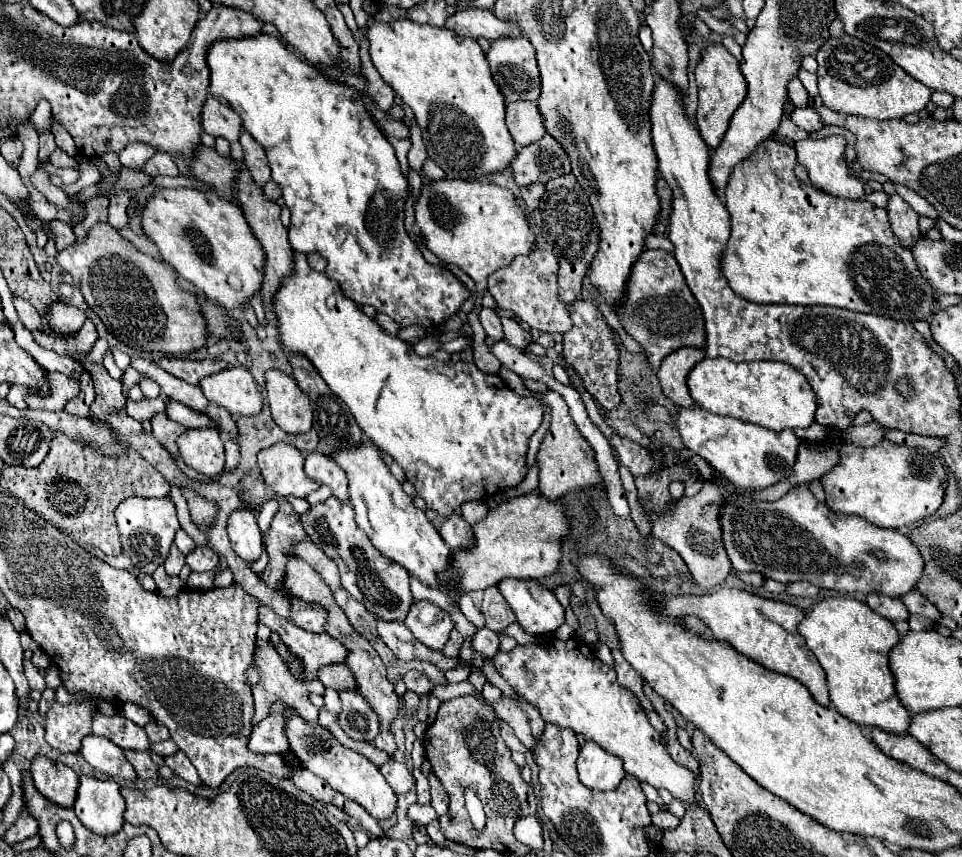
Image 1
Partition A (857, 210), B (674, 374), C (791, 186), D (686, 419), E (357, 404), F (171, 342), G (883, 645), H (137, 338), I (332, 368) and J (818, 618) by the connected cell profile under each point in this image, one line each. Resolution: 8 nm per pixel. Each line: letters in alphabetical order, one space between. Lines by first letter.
A C
B
D
E I
F H
G J

